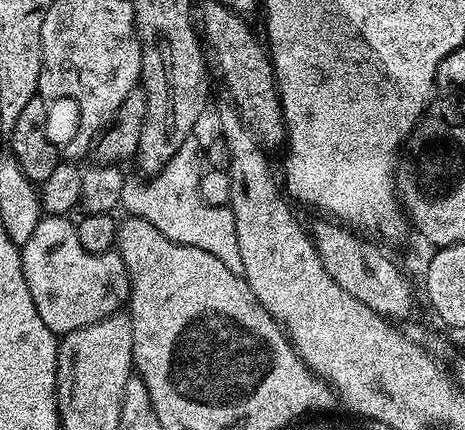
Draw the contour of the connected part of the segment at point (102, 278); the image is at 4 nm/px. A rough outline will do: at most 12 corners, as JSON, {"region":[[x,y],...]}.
{"region":[[45,215],[20,261],[38,318],[67,334],[130,295],[119,252]]}

